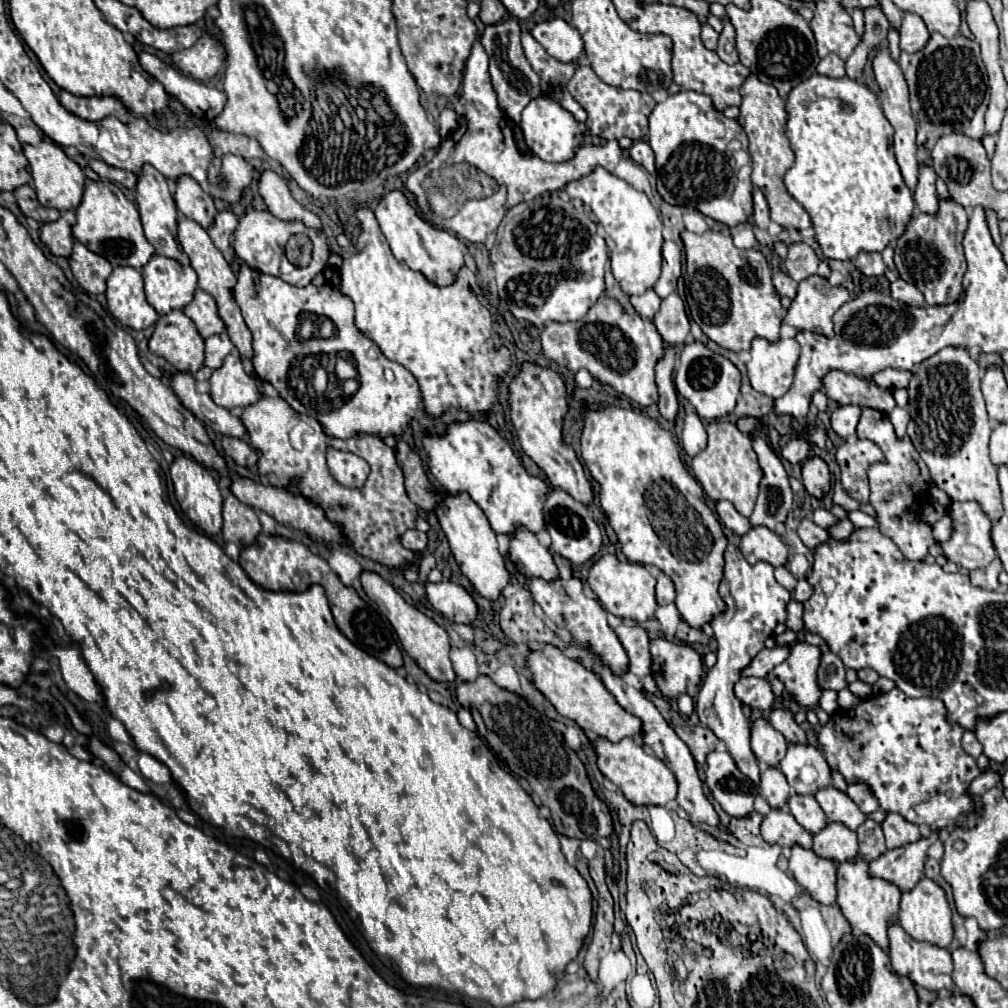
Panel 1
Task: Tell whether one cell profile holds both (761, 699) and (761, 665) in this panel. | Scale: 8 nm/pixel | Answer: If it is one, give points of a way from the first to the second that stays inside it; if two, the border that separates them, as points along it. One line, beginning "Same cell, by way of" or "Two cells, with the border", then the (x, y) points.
Two cells, with the border (740, 678), (752, 676), (760, 678), (768, 677)

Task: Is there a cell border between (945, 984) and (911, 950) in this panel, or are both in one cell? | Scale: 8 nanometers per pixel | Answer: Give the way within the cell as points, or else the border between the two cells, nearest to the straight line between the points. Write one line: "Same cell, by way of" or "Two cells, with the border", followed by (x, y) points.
Same cell, by way of (918, 975), (914, 955)

